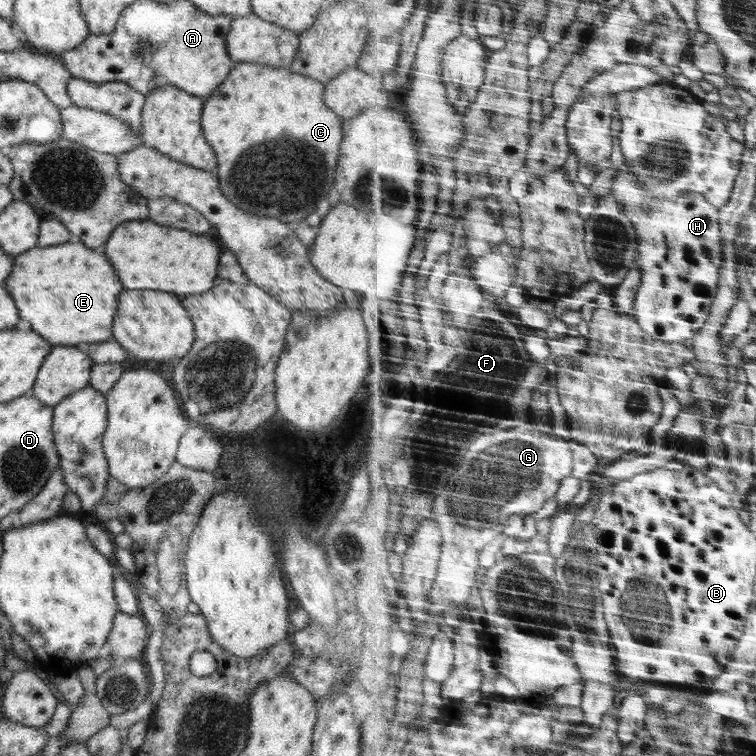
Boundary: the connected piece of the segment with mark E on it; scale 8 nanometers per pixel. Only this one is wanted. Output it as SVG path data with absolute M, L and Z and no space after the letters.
M73 239L49 247L32 247L13 260L10 276L3 287L16 303L19 318L30 322L46 342L76 346L79 342L106 342L113 338L118 294L125 290L102 249L88 248Z

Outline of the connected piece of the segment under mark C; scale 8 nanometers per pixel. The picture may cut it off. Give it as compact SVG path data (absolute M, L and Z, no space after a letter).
M253 62L235 63L215 92L203 102L202 132L216 153L215 175L222 194L236 206L256 216L297 225L316 211L317 203L335 183L343 122L324 103L322 83L289 69Z

